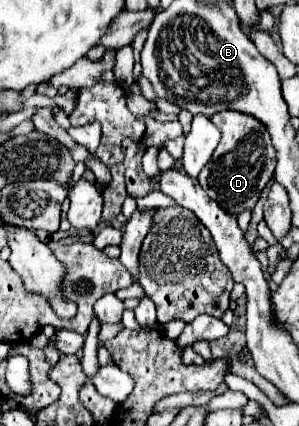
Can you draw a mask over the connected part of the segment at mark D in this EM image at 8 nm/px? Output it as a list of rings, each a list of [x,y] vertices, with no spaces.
[[[220,111],[210,117],[210,121],[220,129],[222,139],[208,161],[208,165],[200,171],[198,181],[200,187],[216,199],[216,203],[230,215],[240,215],[246,209],[254,209],[260,199],[262,189],[274,177],[276,151],[270,143],[270,135],[260,121],[248,117],[238,111]]]

